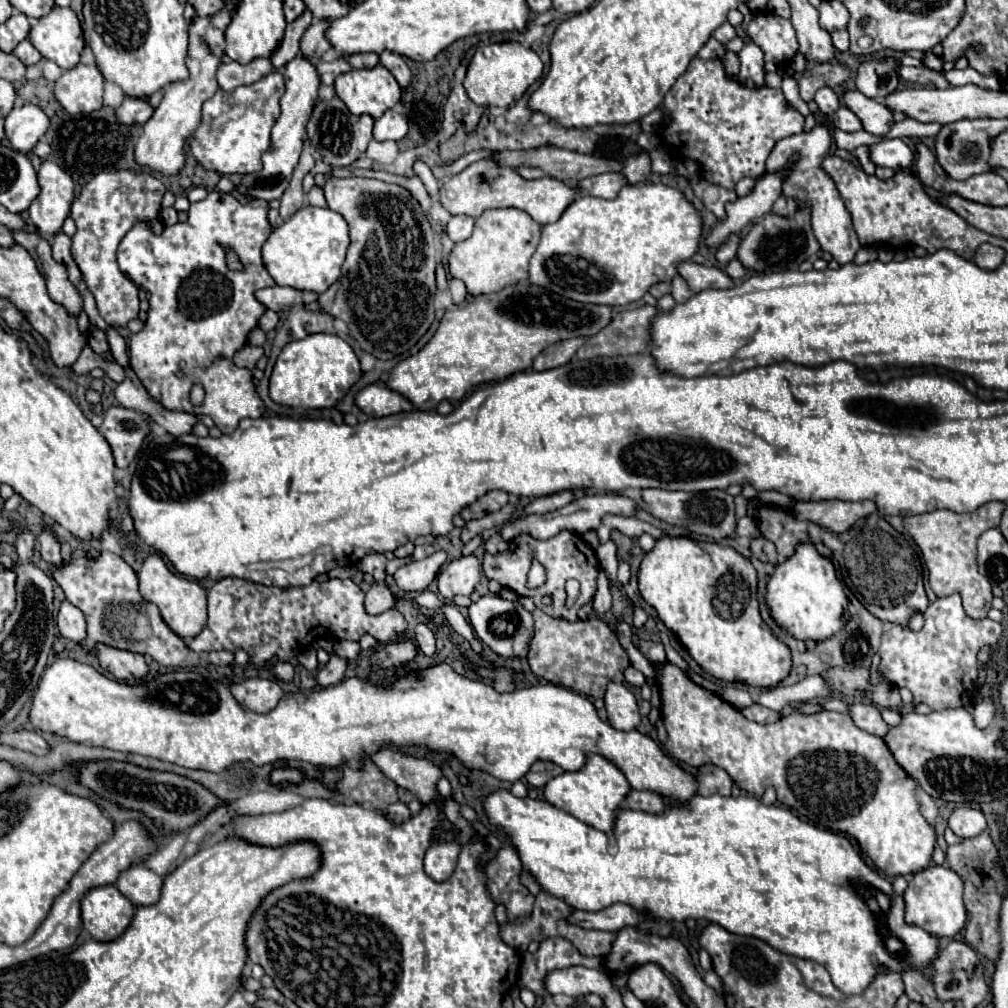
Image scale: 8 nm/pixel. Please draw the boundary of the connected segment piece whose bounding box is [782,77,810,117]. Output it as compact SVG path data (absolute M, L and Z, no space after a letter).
M786 77L784 79L784 83L782 83L782 93L784 93L784 97L806 117L806 115L810 115L810 109L808 109L808 105L806 105L806 101L802 101L802 97L798 95L798 83L792 79L792 77Z

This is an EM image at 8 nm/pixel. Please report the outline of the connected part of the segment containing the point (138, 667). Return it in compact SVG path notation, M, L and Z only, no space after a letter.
M98 645L98 661L102 669L110 671L114 679L124 683L134 683L148 675L148 665L144 657L138 653L128 653L112 649L108 645Z

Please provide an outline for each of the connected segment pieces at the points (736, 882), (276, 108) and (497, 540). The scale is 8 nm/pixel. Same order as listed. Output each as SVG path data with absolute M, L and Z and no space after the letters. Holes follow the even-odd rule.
M500 789L484 799L484 809L490 823L498 825L510 837L522 859L522 867L538 879L544 891L564 897L574 909L600 911L622 901L668 921L684 921L688 917L706 919L730 933L760 937L782 953L824 965L832 983L846 995L862 993L878 973L918 969L926 979L932 979L936 973L934 961L940 953L938 937L904 921L904 897L894 893L892 883L862 859L848 837L804 823L786 807L766 807L756 797L720 795L696 795L686 807L676 805L662 815L622 807L616 817L612 845L606 833L582 823L548 801L518 799L510 791ZM888 933L904 943L902 953L888 953Z
M274 71L252 85L240 85L234 91L218 89L202 107L202 123L190 139L190 153L206 171L220 175L248 175L262 169L262 153L270 151L270 131L280 115L280 97L284 95L284 77Z
M499 532L495 533L485 542L487 544L487 552L493 555L504 552L508 549L508 543L504 541Z

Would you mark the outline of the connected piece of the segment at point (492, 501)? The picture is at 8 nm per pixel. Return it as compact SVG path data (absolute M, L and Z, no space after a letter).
M488 491L488 493L484 493L482 497L478 497L472 505L464 507L464 509L460 511L460 515L462 515L464 521L480 519L480 517L484 517L484 515L488 515L488 513L498 511L498 509L504 507L506 503L508 503L508 493L504 493L504 491Z

